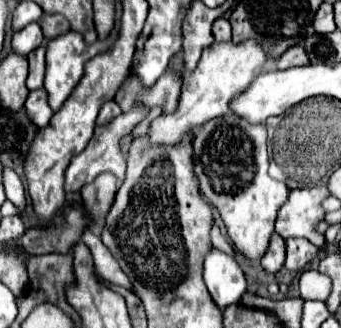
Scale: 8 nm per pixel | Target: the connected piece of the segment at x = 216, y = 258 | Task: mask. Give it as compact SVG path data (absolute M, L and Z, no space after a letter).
M213 249L205 257L205 285L215 301L215 305L225 311L229 305L235 305L241 301L245 287L245 275L237 261L217 249Z

